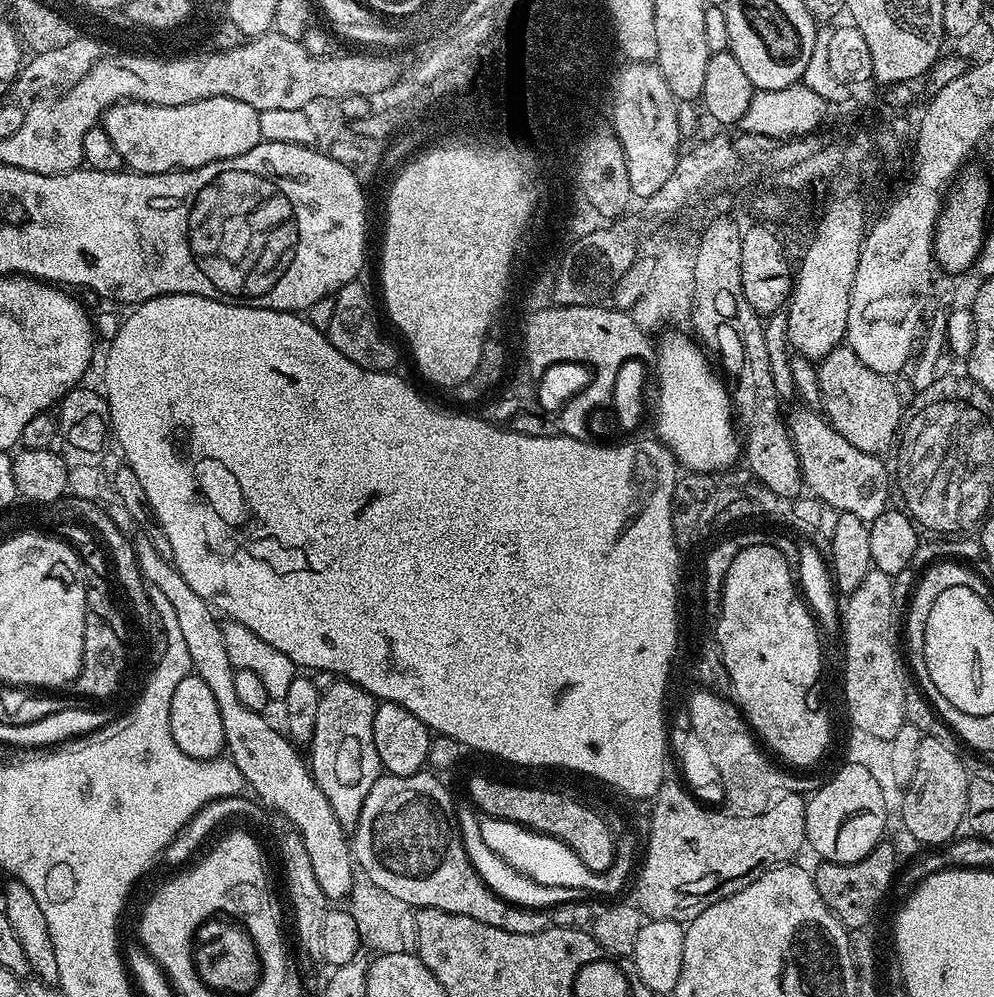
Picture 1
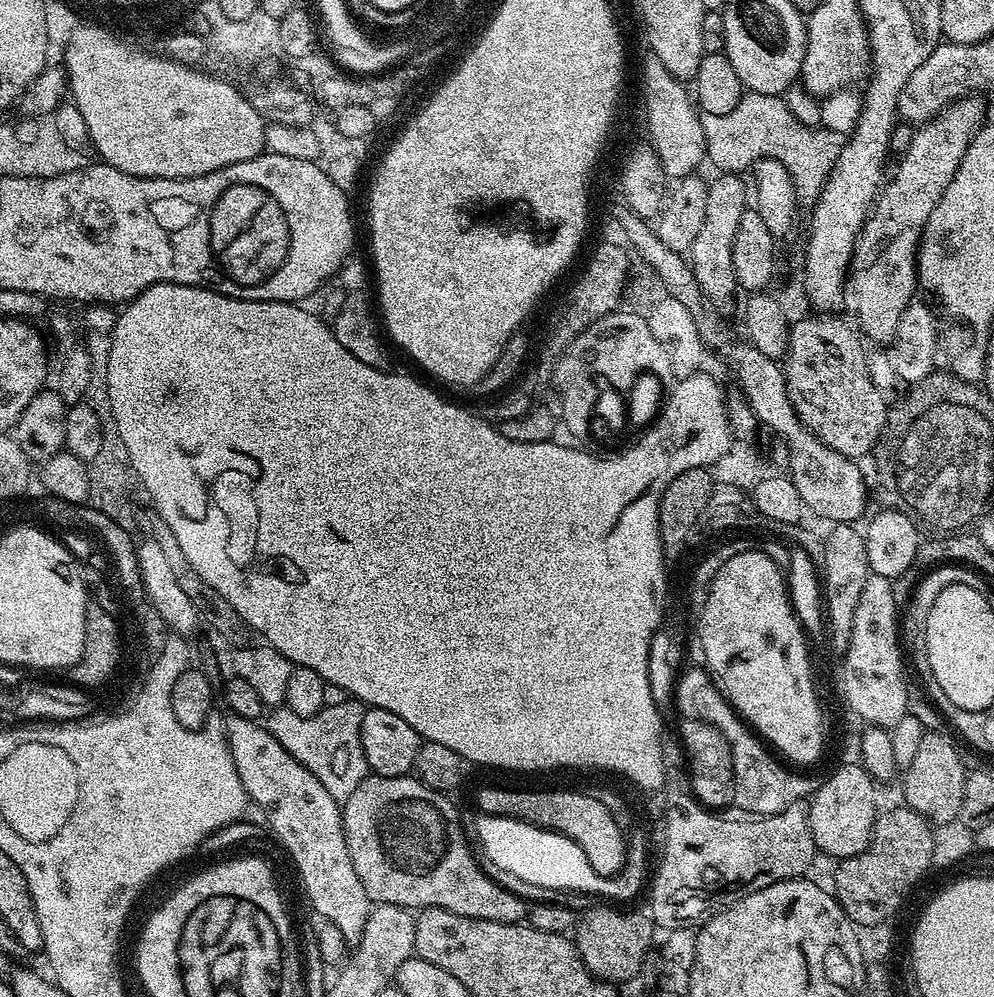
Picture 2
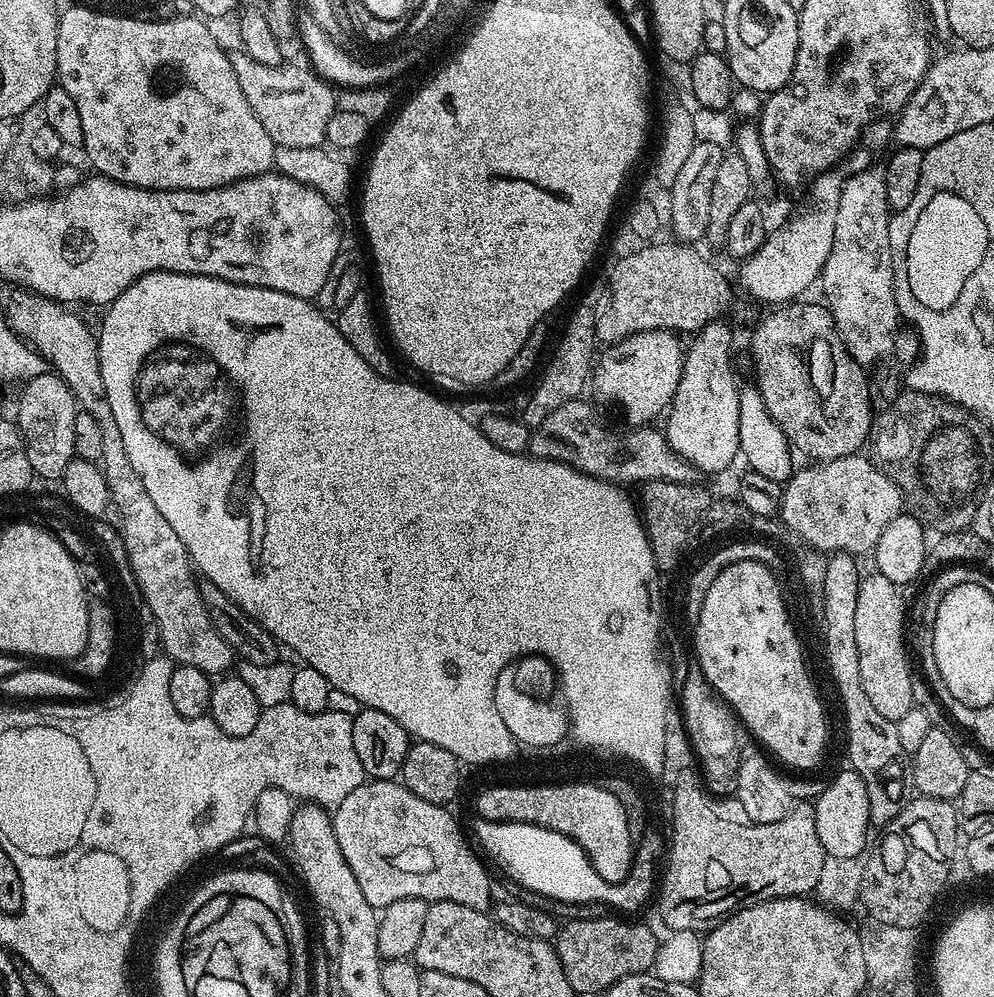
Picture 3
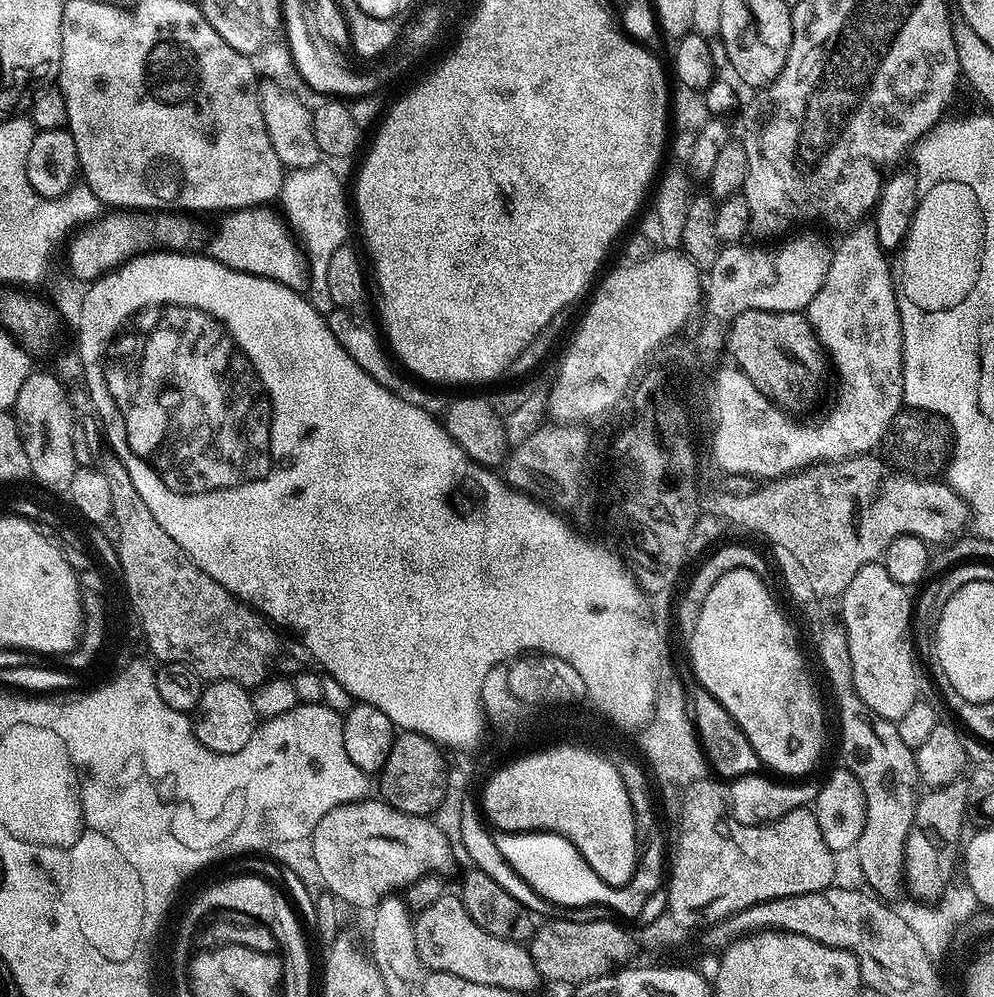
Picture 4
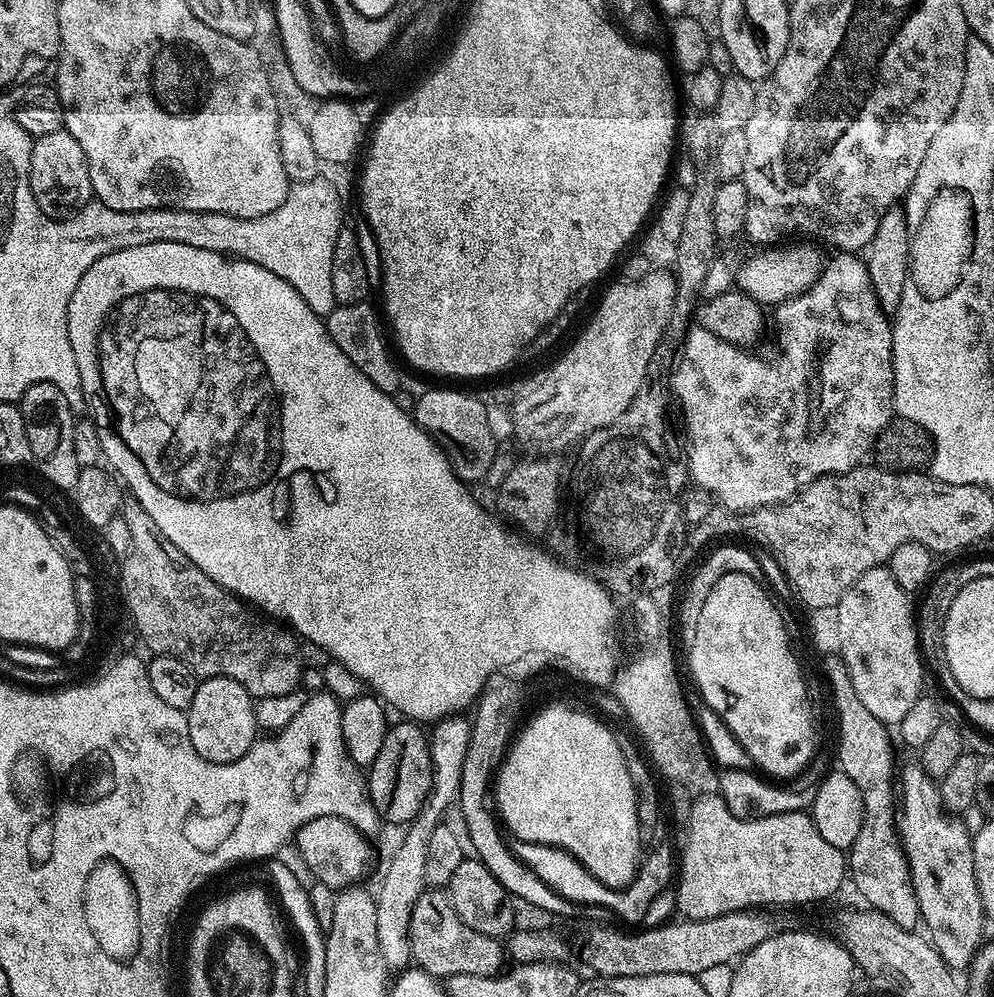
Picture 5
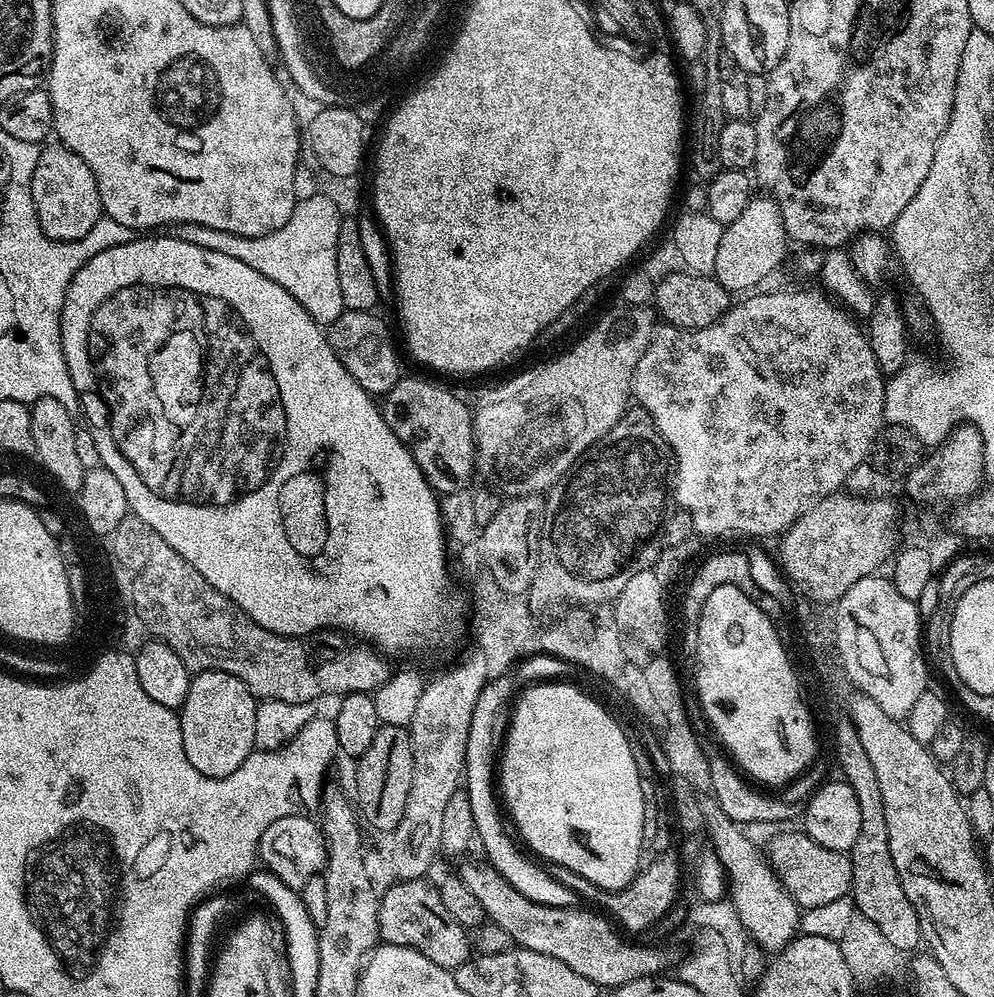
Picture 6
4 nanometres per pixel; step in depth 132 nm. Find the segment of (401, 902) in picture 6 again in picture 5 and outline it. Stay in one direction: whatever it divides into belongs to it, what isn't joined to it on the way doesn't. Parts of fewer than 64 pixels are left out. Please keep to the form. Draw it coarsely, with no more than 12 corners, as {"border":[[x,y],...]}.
{"border":[[444,890],[416,897],[412,964],[435,978],[494,976],[497,937],[454,914]]}

